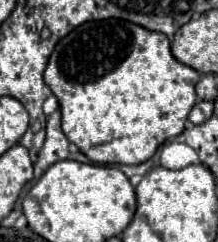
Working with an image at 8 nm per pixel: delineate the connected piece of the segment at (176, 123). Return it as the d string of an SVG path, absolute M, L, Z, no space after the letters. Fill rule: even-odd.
M121 19L79 25L63 37L63 41L59 41L45 69L45 83L59 99L67 139L75 143L93 163L139 165L151 159L161 143L185 129L187 115L197 99L197 81L199 73L187 65L181 65L171 55L169 39L163 33L155 33Z

